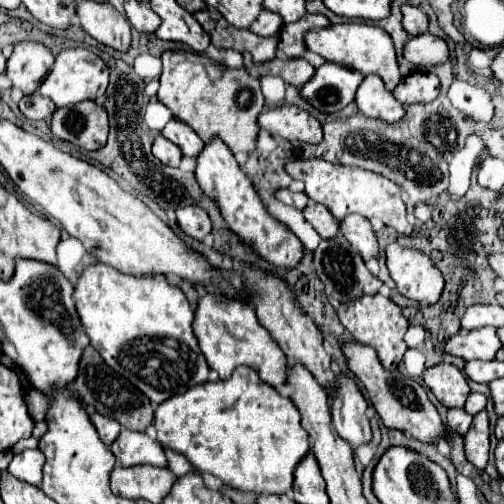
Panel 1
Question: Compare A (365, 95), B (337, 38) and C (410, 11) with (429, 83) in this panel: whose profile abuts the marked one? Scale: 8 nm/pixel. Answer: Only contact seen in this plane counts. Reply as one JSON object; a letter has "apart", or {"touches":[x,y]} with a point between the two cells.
{"A":{"touches":[397,99]},"B":{"touches":[398,84]},"C":"apart"}

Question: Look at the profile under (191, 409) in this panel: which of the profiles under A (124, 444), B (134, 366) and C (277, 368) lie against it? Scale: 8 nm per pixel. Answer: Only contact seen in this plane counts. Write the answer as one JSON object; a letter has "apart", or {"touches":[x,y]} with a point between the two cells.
{"A":{"touches":[160,443]},"B":{"touches":[180,393]},"C":{"touches":[256,373]}}

